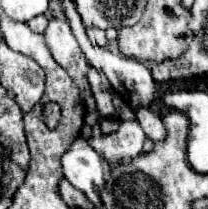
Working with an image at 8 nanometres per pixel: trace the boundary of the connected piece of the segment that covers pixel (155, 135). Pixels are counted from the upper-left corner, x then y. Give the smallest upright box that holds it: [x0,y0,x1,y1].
[135,108,167,142]

